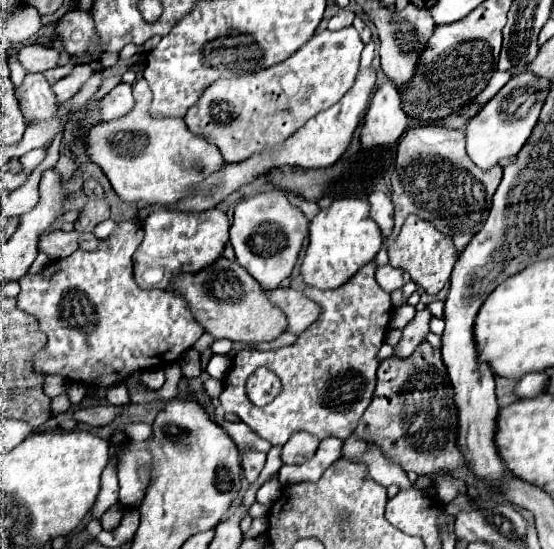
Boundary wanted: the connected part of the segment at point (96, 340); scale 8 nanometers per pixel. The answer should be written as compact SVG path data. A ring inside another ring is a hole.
M119 223L111 237L101 241L97 251L77 249L67 259L51 261L41 273L19 279L21 293L17 305L25 313L37 317L41 331L47 333L47 345L35 355L35 371L45 375L61 375L71 381L111 387L127 379L135 369L165 367L177 361L203 335L203 327L193 319L185 299L171 291L141 291L133 279L131 255L143 239L141 223Z

